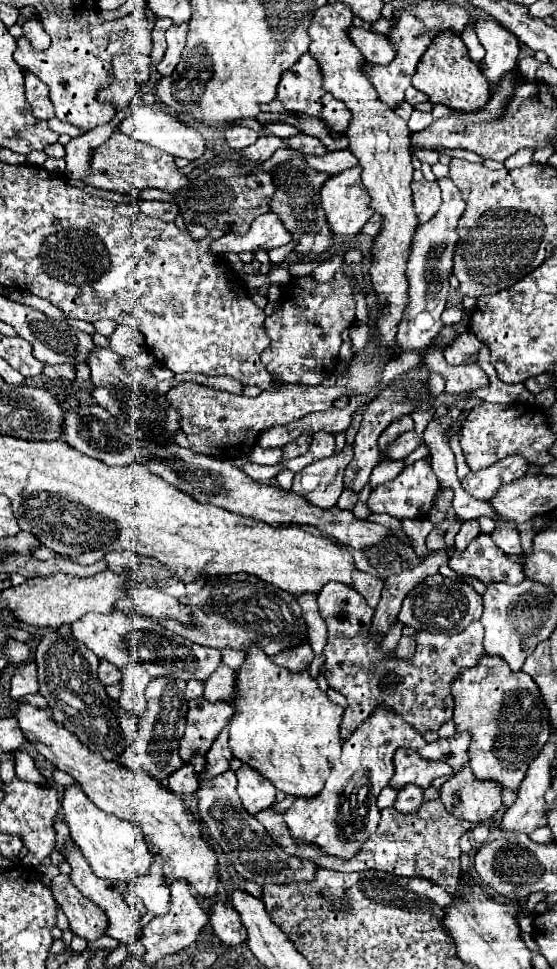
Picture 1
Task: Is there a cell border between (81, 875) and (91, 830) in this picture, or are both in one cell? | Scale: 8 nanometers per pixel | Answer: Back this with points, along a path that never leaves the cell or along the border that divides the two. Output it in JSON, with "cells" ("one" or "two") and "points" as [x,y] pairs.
{"cells":"two","points":[[71,842],[75,842],[76,846],[79,847],[87,863],[91,866],[93,873],[97,874],[97,877],[121,882]]}

